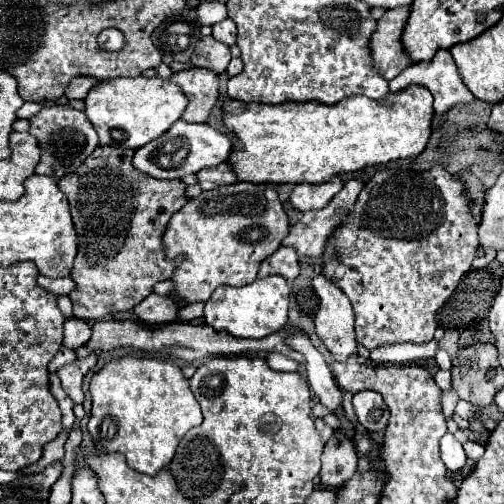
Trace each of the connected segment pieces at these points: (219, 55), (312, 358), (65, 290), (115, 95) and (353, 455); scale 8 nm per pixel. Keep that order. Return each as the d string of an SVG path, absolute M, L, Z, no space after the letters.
M201 37L195 45L195 51L191 55L191 63L203 69L211 69L217 75L227 69L227 63L231 61L229 47L215 41L213 37Z
M307 333L293 335L293 339L289 339L289 345L295 347L297 351L301 351L307 359L307 365L305 365L307 367L307 383L313 389L313 393L319 397L319 401L331 413L337 413L343 407L343 391L337 387L335 377L333 377L331 369L327 367L323 355L309 341L309 335Z
M39 275L39 277L37 277L37 283L39 283L45 291L49 291L49 293L53 293L53 295L69 295L69 291L75 287L75 283L73 283L71 277L51 279L51 277Z
M119 77L97 81L85 97L85 117L99 135L99 145L139 149L145 143L161 137L169 127L181 119L187 99L181 89L169 79L159 77Z
M335 431L321 455L321 485L325 485L327 489L343 487L345 479L355 475L357 459L359 457L353 443L345 435Z

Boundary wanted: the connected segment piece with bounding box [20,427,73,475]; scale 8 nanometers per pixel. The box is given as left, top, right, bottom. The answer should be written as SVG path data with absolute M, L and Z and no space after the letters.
M73 427L62 430L53 441L45 445L43 448L43 455L39 461L29 467L21 469L20 472L24 475L39 473L48 465L61 460L64 456L64 444L68 439L71 429L73 429Z

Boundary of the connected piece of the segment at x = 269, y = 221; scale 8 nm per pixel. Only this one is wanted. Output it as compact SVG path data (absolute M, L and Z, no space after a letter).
M233 183L223 185L211 191L203 191L199 197L189 199L181 211L177 211L163 235L163 251L169 261L175 261L177 257L183 257L181 263L175 267L173 277L169 279L173 283L175 295L183 303L195 303L195 301L207 301L211 293L219 285L247 285L257 279L259 263L273 255L283 243L283 239L289 233L289 221L283 211L283 205L277 197L277 193L269 185L253 185L253 183Z

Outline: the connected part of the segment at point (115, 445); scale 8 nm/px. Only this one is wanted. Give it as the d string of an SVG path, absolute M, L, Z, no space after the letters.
M127 355L119 361L111 361L93 375L89 393L93 397L93 411L87 427L93 437L95 449L99 453L121 453L131 469L147 475L157 475L159 471L163 471L171 463L175 449L185 433L193 427L199 427L203 421L199 403L189 391L189 381L183 377L177 365L167 363L165 359Z

